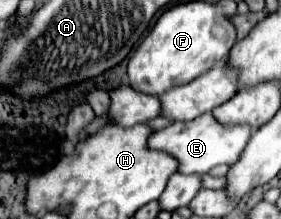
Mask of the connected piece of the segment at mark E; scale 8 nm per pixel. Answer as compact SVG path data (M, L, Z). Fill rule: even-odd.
M201 114L191 122L173 122L149 136L149 150L163 150L177 162L179 174L207 174L217 164L233 164L251 138L249 126L221 126L211 114Z

